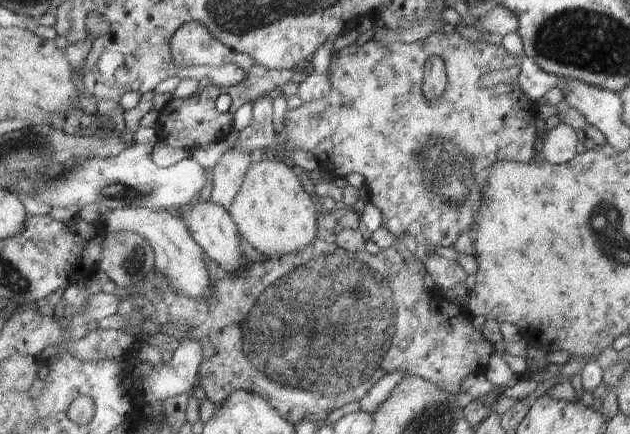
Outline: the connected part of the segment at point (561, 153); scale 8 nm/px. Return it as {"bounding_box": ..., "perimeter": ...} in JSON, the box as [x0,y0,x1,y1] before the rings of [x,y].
{"bounding_box":[538,122,579,164],"perimeter":[[[559,122],[548,130],[538,156],[551,164],[563,164],[576,155],[575,147],[579,137],[569,125]]]}

